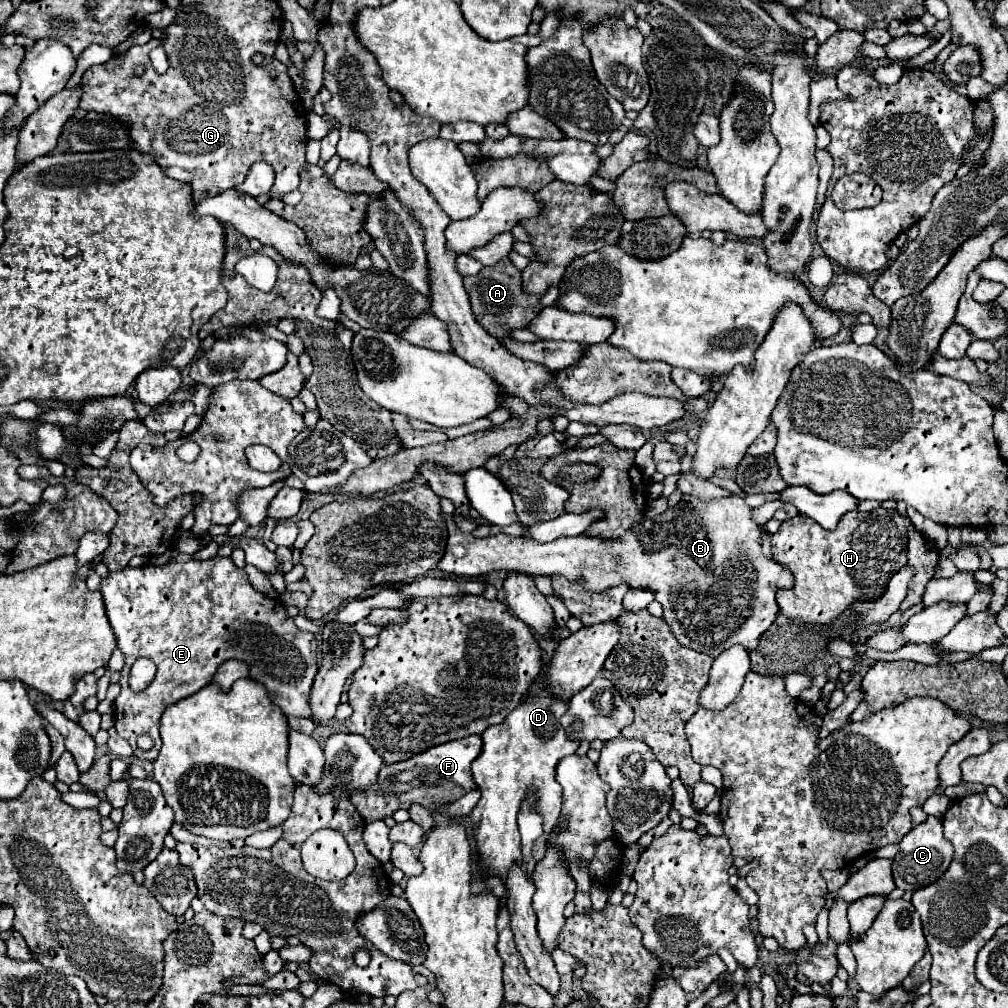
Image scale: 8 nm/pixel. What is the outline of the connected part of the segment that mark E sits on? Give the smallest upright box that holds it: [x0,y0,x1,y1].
[101,556,317,762]

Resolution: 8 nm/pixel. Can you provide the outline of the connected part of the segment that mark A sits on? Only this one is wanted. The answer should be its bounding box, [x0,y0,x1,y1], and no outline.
[463,260,541,338]

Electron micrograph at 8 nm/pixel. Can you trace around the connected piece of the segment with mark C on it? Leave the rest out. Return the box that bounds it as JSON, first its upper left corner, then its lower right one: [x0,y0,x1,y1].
[893,816,953,892]

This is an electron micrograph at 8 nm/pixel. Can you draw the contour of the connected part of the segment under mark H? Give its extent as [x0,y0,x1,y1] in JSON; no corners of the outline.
[773,510,909,624]

